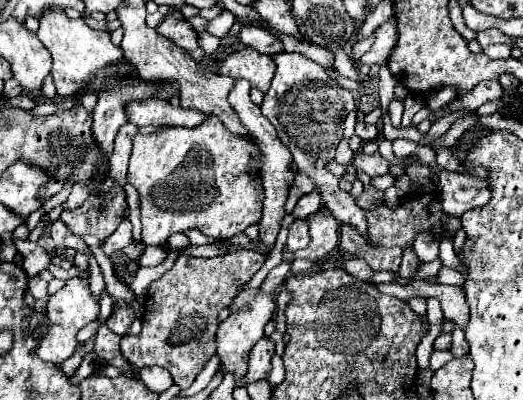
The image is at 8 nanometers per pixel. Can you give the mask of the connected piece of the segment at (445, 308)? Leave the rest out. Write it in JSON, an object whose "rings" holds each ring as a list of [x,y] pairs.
{"rings":[[[412,281],[410,285],[378,285],[380,291],[394,295],[398,299],[410,301],[416,295],[422,297],[438,297],[444,317],[448,317],[450,321],[454,321],[460,329],[466,329],[468,321],[470,321],[470,309],[466,303],[466,293],[462,287],[456,285],[440,285],[440,283],[426,283],[426,281]]]}

